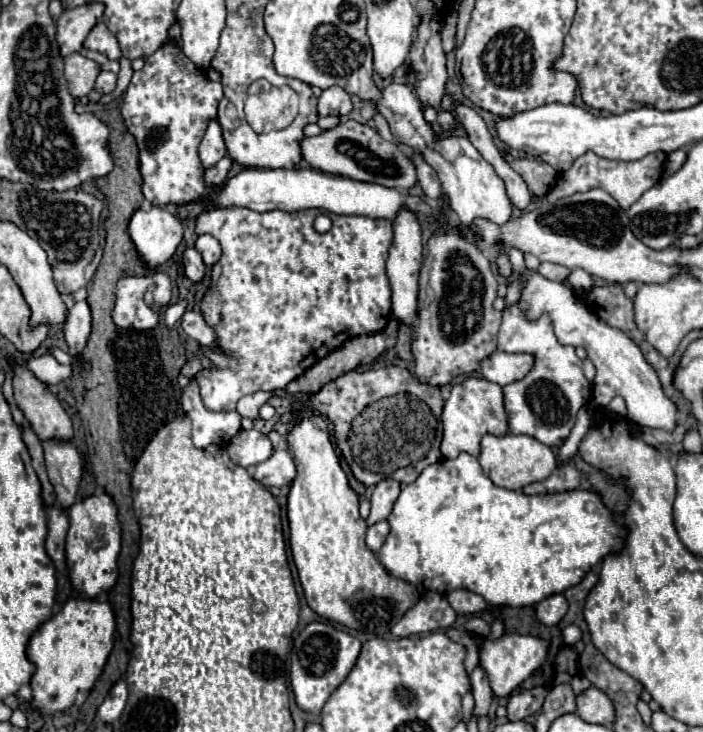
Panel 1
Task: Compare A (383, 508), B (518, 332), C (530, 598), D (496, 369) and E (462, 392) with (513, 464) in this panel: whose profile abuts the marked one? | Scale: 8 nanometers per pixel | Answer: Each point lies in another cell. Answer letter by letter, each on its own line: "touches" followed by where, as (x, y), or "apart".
A: apart
B: touches (531, 436)
C: touches (493, 482)
D: apart
E: touches (489, 434)

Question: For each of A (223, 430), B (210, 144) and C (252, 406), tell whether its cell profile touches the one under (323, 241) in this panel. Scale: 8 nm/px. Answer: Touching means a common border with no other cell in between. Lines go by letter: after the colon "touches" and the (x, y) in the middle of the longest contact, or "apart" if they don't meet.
A: touches (203, 401)
B: apart
C: touches (252, 392)

